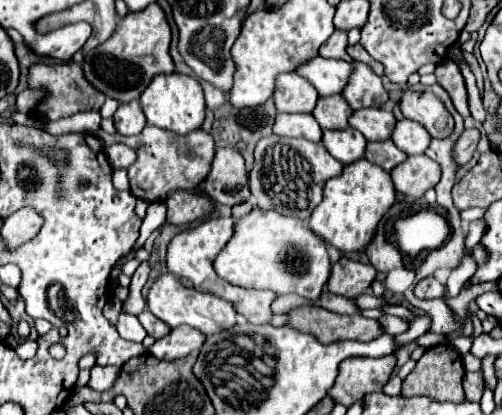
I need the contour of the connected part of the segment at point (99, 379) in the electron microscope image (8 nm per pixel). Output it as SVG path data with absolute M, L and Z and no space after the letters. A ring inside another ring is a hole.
M93 365L91 367L91 379L89 379L89 387L95 391L107 391L109 385L113 385L115 377L119 375L119 367L101 367L101 365Z

